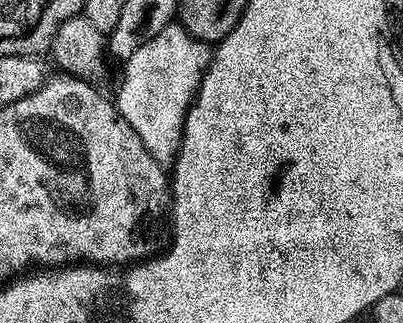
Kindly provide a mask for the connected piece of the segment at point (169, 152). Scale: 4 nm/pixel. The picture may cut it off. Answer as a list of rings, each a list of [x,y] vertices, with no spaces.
[[[171,25],[160,29],[160,33],[152,37],[152,41],[144,41],[144,45],[140,45],[140,49],[132,53],[132,57],[124,60],[123,67],[126,68],[122,71],[122,80],[118,83],[118,99],[116,98],[118,113],[124,121],[128,121],[128,125],[132,125],[136,137],[140,137],[140,141],[144,143],[144,149],[148,149],[148,153],[152,153],[158,163],[173,164],[174,158],[178,156],[186,111],[202,83],[202,72],[210,64],[211,54],[211,48],[207,44],[193,39],[180,25]]]

